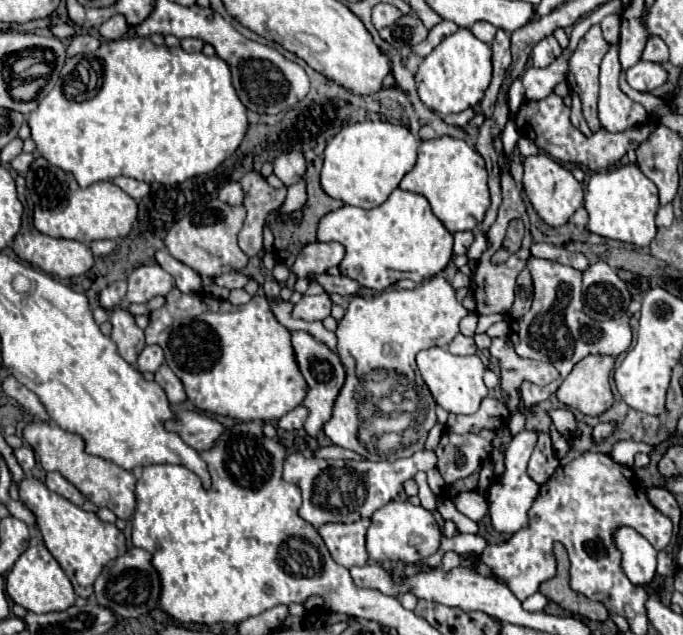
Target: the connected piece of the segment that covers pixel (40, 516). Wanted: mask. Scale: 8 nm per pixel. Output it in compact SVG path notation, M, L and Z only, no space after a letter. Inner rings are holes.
M25 476L17 486L21 502L33 512L47 550L71 580L75 594L81 598L89 598L93 594L93 582L101 574L103 566L127 550L123 532L117 530L115 524L99 520L97 514L85 512L59 494L47 490L47 486L33 476Z

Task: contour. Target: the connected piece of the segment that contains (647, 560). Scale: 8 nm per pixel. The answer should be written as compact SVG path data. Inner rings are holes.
M619 528L615 544L623 552L623 570L633 584L649 584L655 576L655 548L633 528Z

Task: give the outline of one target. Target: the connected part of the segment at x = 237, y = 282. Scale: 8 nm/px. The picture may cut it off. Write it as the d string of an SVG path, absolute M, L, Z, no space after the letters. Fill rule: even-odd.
M229 272L229 274L221 274L221 276L213 276L211 280L217 286L223 286L227 290L233 290L233 288L243 288L249 278L245 274L241 274L241 272Z

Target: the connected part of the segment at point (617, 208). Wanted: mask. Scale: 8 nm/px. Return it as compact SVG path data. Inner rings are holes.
M629 162L615 170L593 174L587 190L585 210L589 212L589 232L637 246L647 246L655 238L655 212L659 208L659 192L655 190L655 184L647 176L643 176L637 164Z

